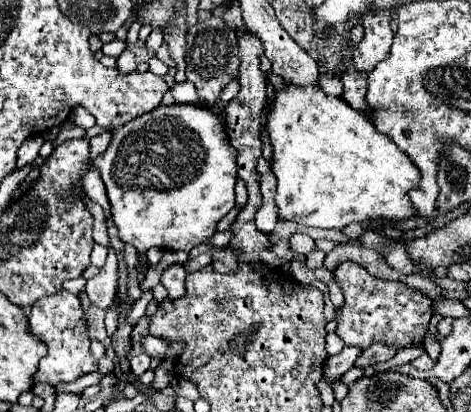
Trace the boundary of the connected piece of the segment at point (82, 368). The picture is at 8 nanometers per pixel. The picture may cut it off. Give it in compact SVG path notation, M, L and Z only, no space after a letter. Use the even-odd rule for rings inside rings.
M62 289L52 297L38 299L30 311L30 331L48 345L48 355L40 359L40 367L38 373L34 375L34 381L58 385L58 383L76 381L80 375L98 371L98 359L94 359L90 351L88 319L82 311L80 299L70 291Z

